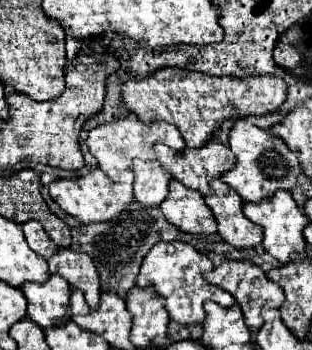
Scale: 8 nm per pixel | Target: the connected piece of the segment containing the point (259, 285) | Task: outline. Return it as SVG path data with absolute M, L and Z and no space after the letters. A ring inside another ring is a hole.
M227 260L227 262L223 262L221 266L217 266L213 272L205 274L205 280L207 280L209 284L213 284L213 286L219 286L219 288L227 290L227 292L239 302L239 306L241 306L241 310L243 310L243 316L245 316L245 324L247 324L247 328L249 328L251 332L255 332L255 330L259 332L265 322L275 320L275 318L281 318L279 306L281 306L283 300L285 300L283 290L281 290L277 284L273 284L273 282L267 278L267 274L265 274L259 266L255 266L255 264L251 264L251 262Z

